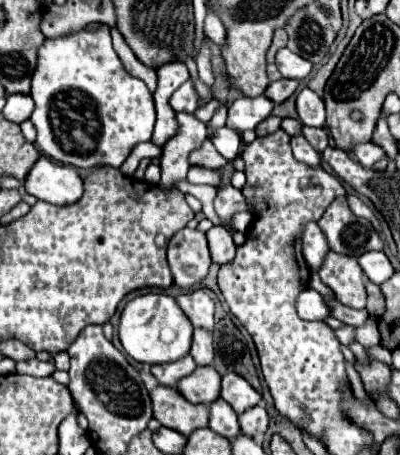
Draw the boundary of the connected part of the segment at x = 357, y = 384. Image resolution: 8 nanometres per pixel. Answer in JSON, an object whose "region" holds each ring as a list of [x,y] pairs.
{"region":[[[346,361],[346,371],[351,382],[354,394],[359,398],[362,397],[362,400],[365,400],[364,397],[366,397],[367,394],[364,389],[363,382],[354,366],[348,361]]]}

